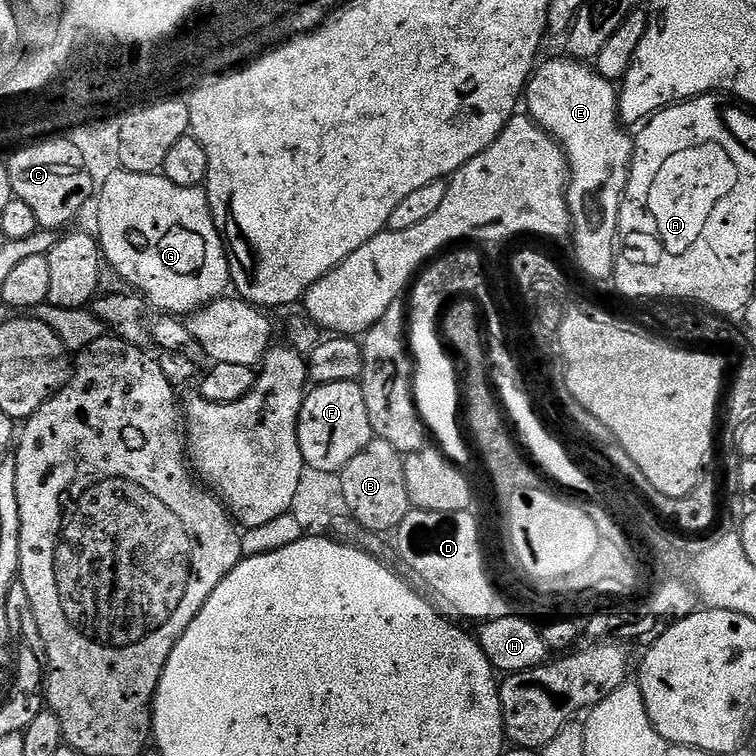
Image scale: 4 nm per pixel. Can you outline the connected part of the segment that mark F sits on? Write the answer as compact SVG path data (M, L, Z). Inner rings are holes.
M351 380L315 385L302 402L296 433L302 458L309 469L343 472L350 458L366 450L366 446L374 439L370 414L366 414L366 398L362 398L359 383Z

